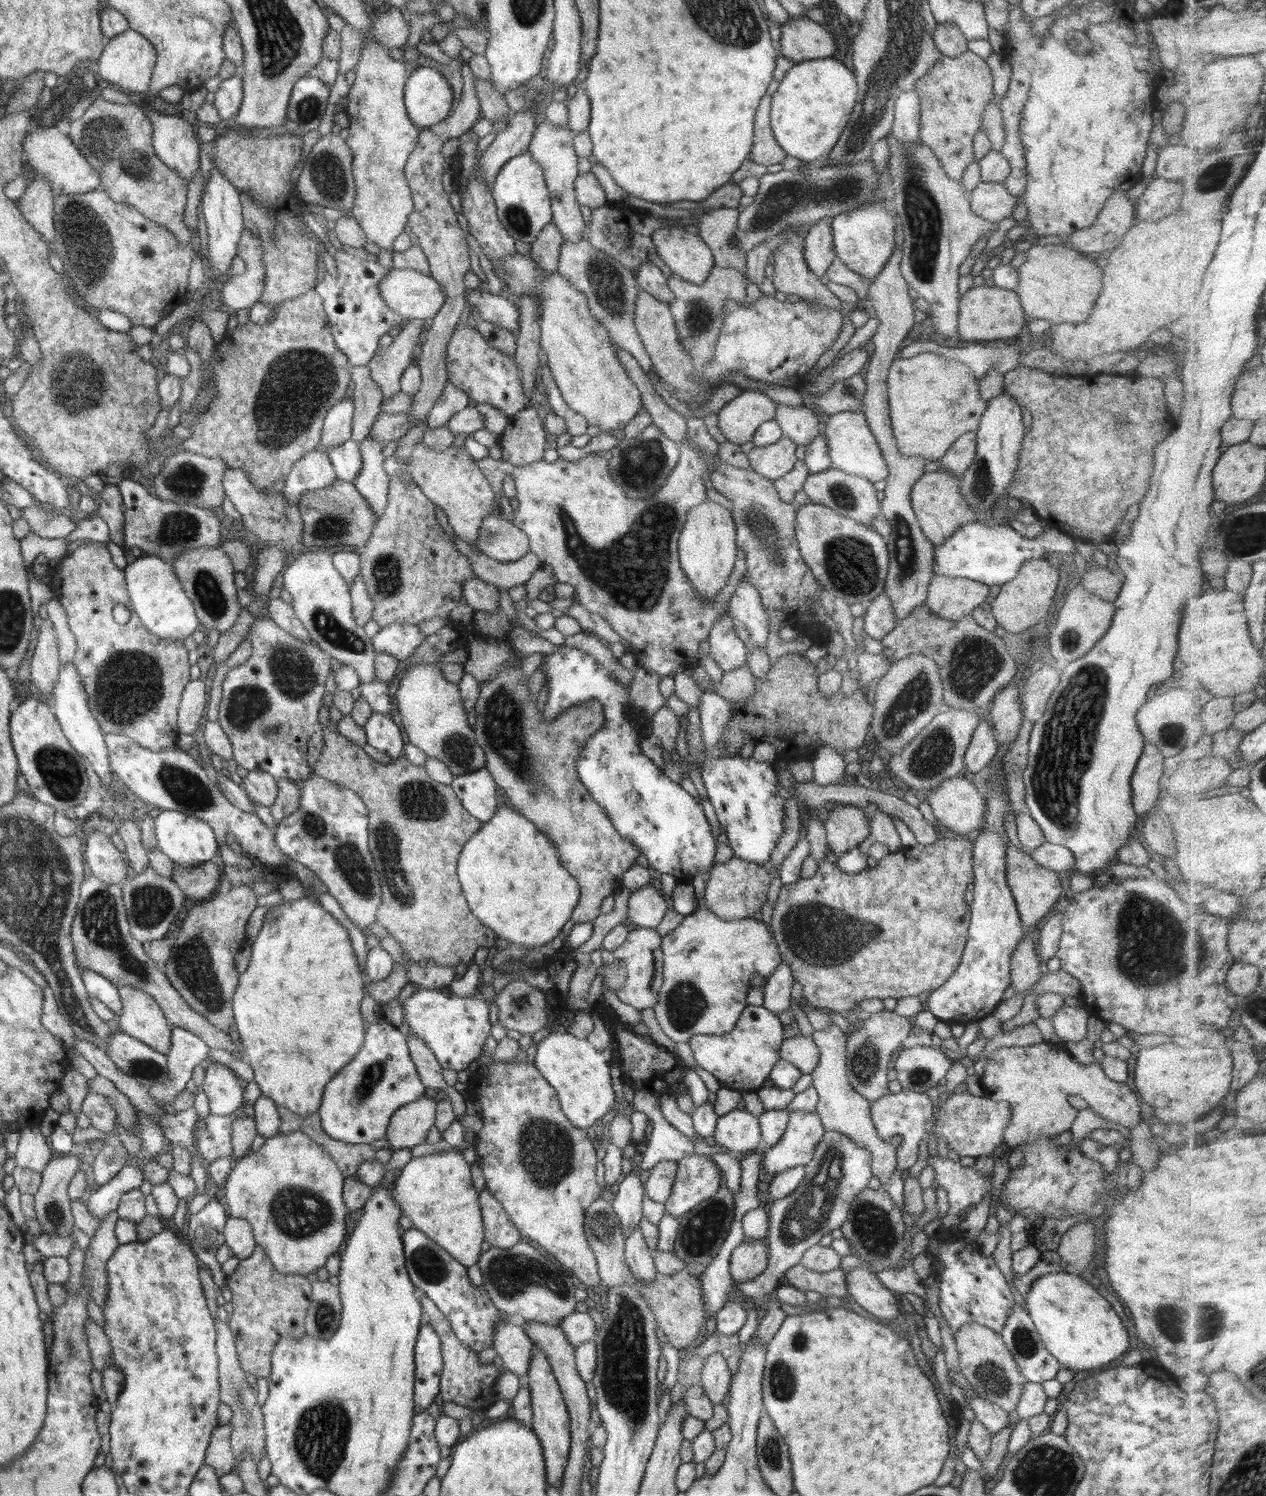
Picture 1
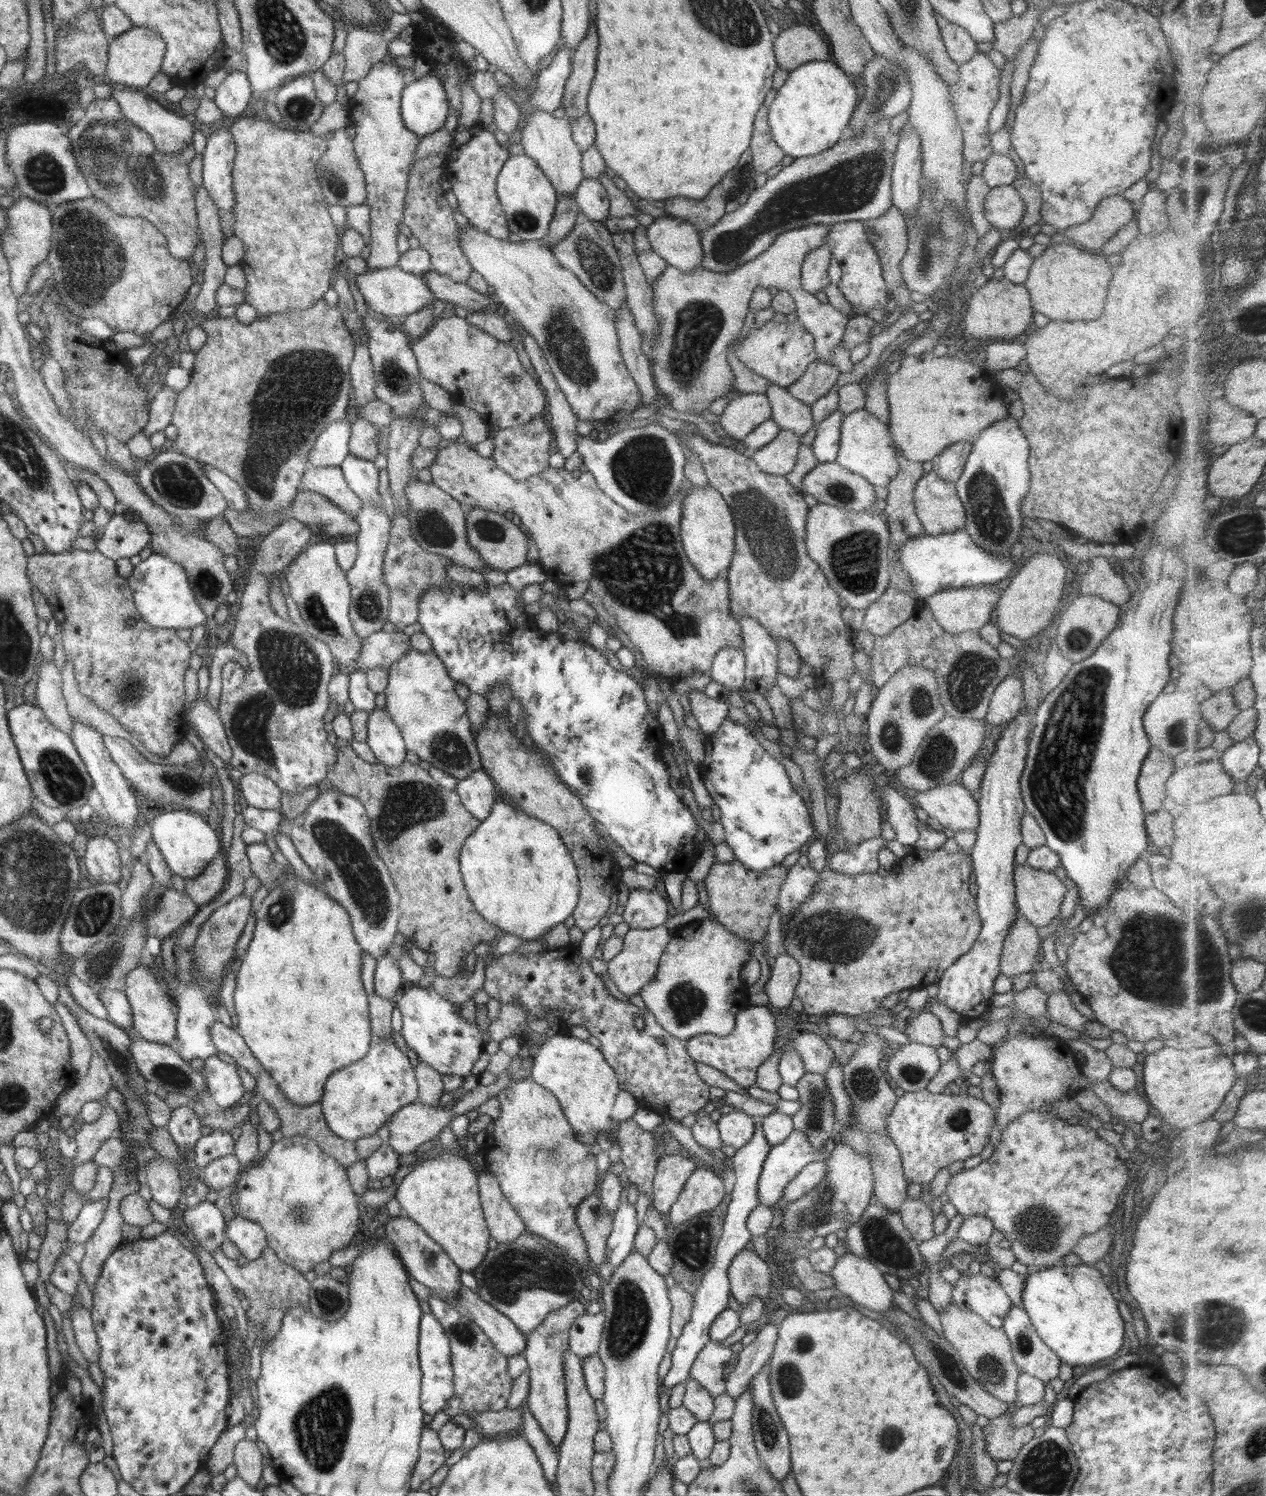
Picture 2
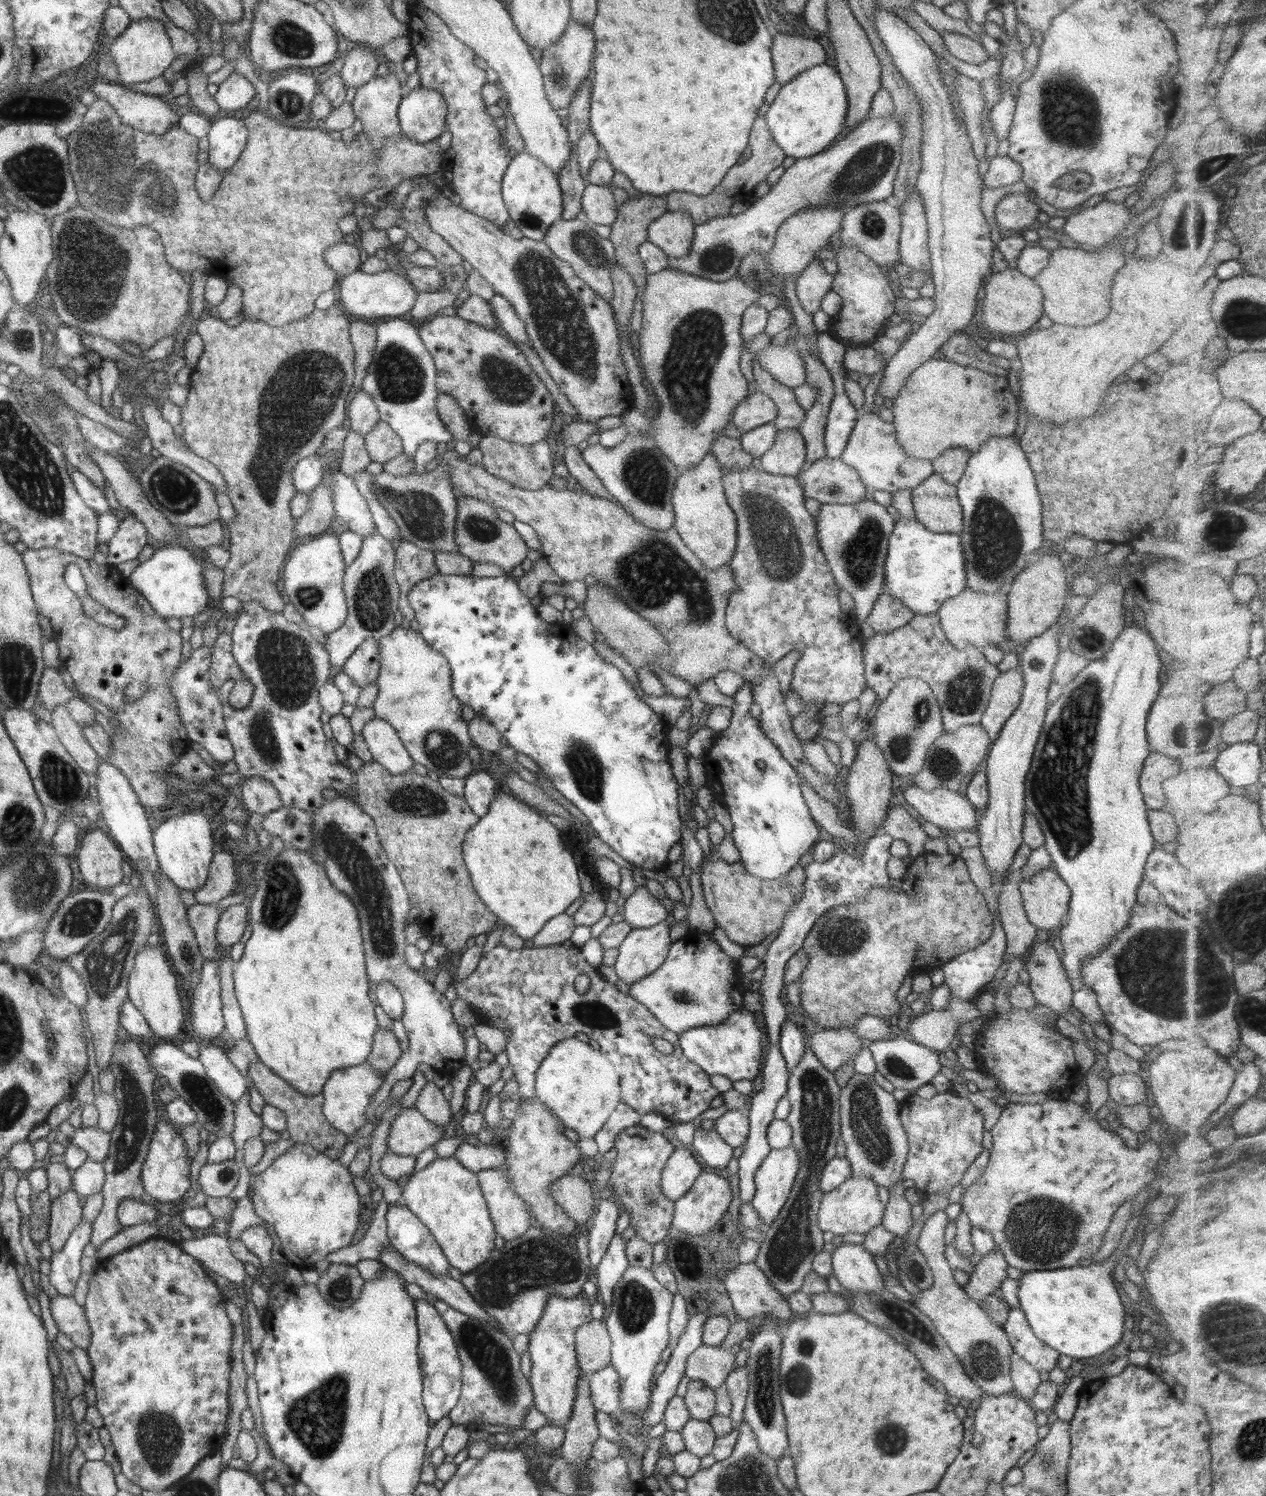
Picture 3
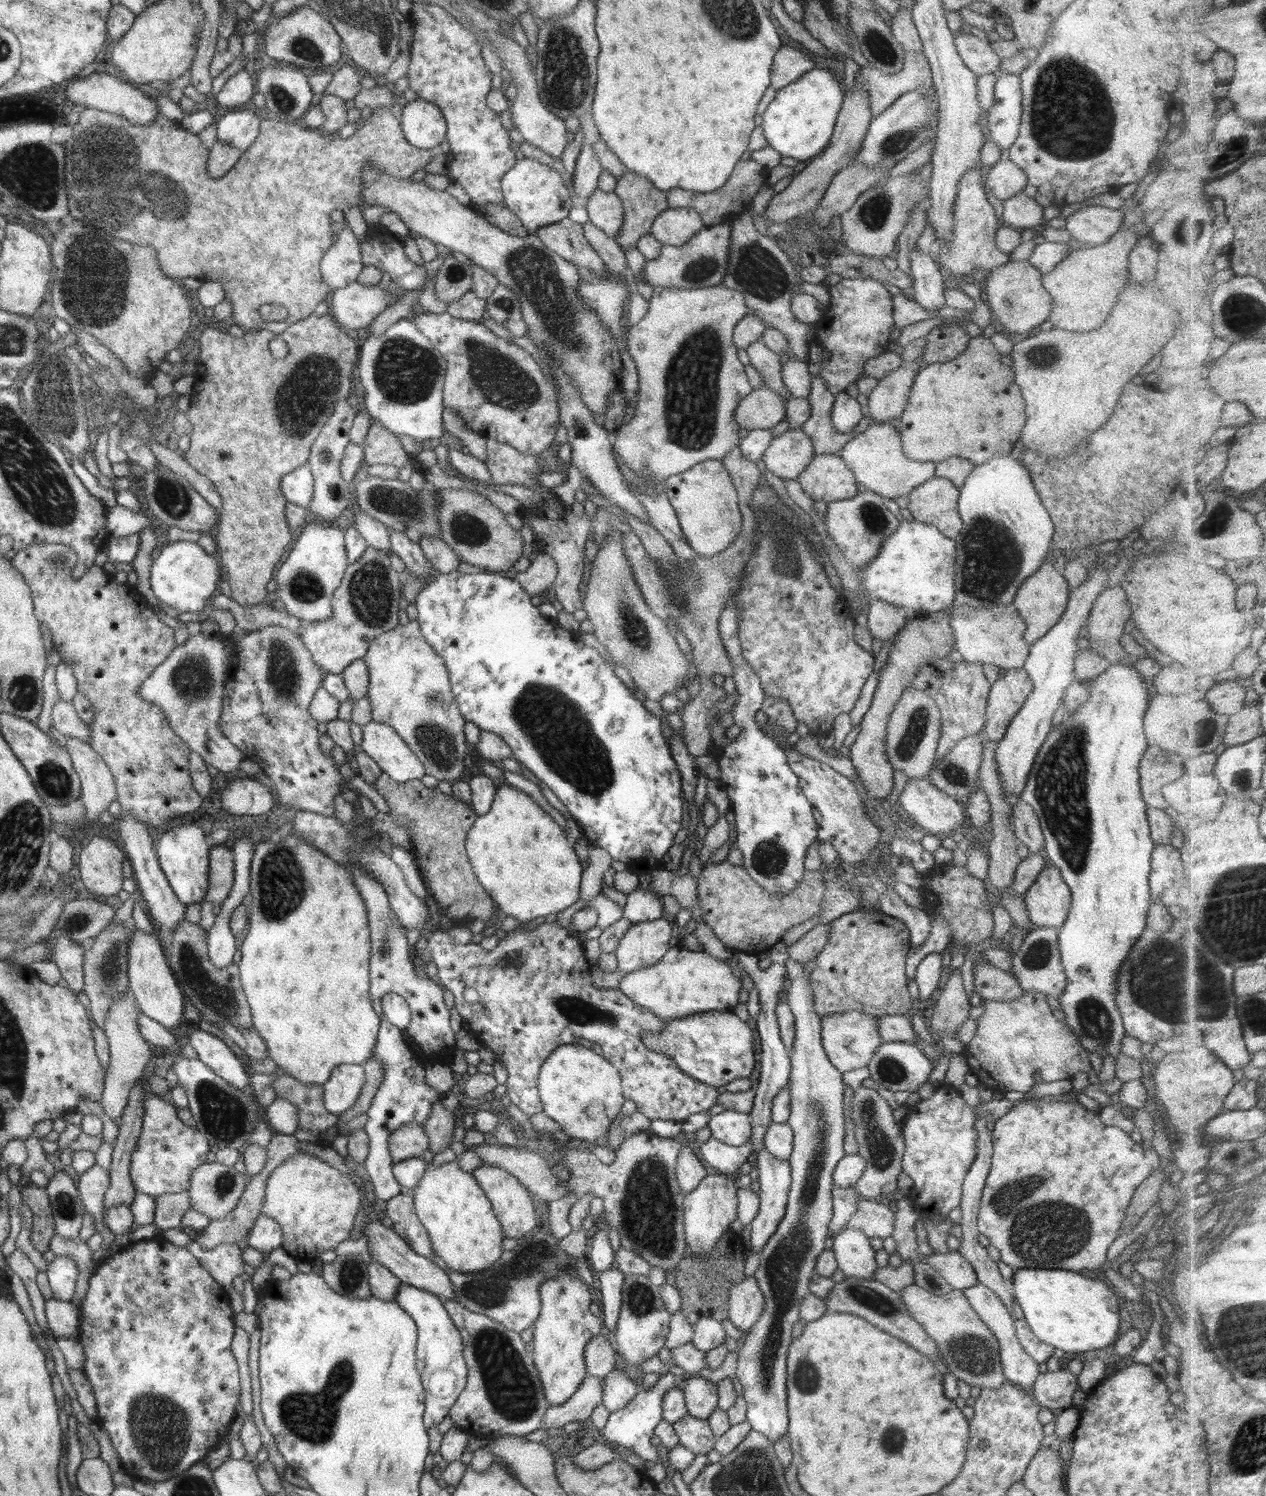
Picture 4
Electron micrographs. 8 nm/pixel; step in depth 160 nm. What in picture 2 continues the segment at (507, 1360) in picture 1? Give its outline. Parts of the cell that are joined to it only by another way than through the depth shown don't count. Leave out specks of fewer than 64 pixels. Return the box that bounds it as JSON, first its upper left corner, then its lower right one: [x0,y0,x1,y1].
[453,1285,527,1357]

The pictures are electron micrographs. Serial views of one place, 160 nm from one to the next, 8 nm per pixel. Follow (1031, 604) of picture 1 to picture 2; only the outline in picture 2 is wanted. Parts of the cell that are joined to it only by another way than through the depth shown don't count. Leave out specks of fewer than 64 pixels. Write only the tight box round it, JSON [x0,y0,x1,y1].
[996,552,1066,640]

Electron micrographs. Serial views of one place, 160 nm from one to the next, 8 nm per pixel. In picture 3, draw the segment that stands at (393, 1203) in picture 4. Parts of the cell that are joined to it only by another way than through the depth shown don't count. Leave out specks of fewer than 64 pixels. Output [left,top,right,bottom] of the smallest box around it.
[385,1204,450,1275]

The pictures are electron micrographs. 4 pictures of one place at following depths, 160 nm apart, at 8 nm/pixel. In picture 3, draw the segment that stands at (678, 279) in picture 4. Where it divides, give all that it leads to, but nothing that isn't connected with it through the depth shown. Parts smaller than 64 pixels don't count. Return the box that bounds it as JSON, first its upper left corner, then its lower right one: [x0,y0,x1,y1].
[667,112,903,282]

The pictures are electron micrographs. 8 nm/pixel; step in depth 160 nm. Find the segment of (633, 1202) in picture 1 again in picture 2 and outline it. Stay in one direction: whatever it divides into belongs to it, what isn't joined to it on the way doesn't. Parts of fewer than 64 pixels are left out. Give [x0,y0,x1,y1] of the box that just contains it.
[597,1201,639,1280]

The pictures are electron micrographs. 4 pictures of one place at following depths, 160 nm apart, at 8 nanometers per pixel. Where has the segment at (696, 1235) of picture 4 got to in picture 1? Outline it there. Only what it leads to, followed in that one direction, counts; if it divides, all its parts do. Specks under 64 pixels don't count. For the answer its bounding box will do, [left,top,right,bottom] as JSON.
[665,1152,724,1219]

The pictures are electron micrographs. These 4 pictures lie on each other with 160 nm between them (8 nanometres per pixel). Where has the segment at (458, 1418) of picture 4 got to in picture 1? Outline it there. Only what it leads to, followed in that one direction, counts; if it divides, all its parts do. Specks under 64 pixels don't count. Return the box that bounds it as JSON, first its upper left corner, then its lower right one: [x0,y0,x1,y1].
[419,1294,500,1412]

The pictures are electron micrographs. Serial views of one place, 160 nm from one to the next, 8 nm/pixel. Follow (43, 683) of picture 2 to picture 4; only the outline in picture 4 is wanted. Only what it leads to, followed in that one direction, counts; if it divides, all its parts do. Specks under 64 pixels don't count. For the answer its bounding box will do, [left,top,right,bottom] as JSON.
[66,736,117,822]

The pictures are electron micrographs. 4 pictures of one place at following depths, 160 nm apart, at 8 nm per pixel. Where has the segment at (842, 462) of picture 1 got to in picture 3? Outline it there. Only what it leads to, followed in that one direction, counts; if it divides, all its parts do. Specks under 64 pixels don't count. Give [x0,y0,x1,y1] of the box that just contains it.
[841,412,933,493]

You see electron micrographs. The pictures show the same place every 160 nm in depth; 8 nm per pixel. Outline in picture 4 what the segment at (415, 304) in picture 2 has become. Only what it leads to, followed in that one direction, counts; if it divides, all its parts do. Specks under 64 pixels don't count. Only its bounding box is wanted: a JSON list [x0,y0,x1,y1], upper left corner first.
[329,280,392,333]

